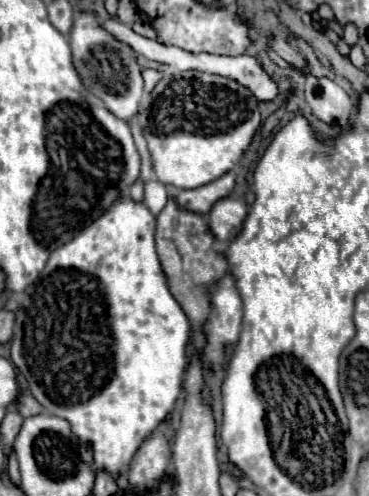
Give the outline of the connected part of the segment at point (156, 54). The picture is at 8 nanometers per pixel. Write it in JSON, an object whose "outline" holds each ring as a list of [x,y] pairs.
{"outline":[[[105,21],[103,27],[111,33],[111,35],[117,35],[117,39],[129,43],[137,53],[145,55],[147,59],[153,59],[153,61],[161,61],[161,63],[167,63],[167,65],[173,65],[181,71],[187,71],[187,69],[195,69],[195,71],[205,71],[205,73],[213,73],[213,75],[221,75],[225,79],[231,79],[231,81],[237,81],[241,83],[243,87],[247,87],[257,99],[261,101],[269,101],[269,99],[275,99],[275,95],[279,93],[279,87],[277,87],[277,81],[273,81],[263,67],[257,65],[257,61],[249,55],[237,55],[237,57],[225,57],[225,55],[211,55],[211,53],[189,53],[185,49],[179,49],[179,47],[173,47],[173,45],[165,45],[157,39],[147,39],[139,33],[135,33],[129,25],[123,25],[121,21]]]}

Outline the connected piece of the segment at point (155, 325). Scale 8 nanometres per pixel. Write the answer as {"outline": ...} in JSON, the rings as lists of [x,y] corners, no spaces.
{"outline":[[[131,197],[115,199],[115,203],[99,219],[95,219],[89,227],[79,231],[79,235],[75,235],[69,243],[65,243],[57,251],[53,251],[53,255],[49,257],[39,279],[33,285],[29,285],[25,289],[25,293],[19,295],[19,303],[25,311],[25,319],[15,321],[15,333],[11,339],[11,359],[13,359],[15,367],[25,375],[31,395],[41,403],[41,407],[49,415],[69,421],[73,435],[81,443],[91,445],[91,451],[93,451],[91,469],[93,471],[103,469],[103,471],[109,471],[111,475],[119,475],[119,473],[127,471],[137,449],[141,447],[141,443],[157,429],[159,423],[167,421],[167,417],[171,417],[171,413],[175,409],[175,401],[183,389],[183,373],[185,373],[185,365],[187,365],[187,341],[189,341],[189,331],[191,331],[189,319],[187,319],[183,307],[179,305],[179,301],[171,295],[165,273],[157,259],[155,215],[143,203],[133,201]]]}

